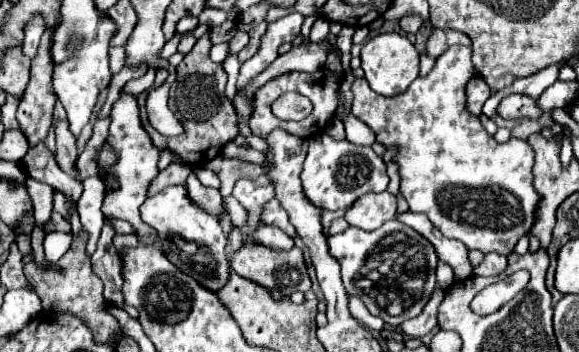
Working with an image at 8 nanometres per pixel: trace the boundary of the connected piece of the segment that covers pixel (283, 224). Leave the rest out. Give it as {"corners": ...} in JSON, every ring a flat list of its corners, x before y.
{"corners":[[273,198,271,202,267,202,263,206,263,214,261,214,261,222,263,224,271,224,271,226,277,226,281,230,285,230,289,236,295,234,295,228,293,224,289,222,289,216,285,212,285,208,281,206,281,202,277,198]]}

